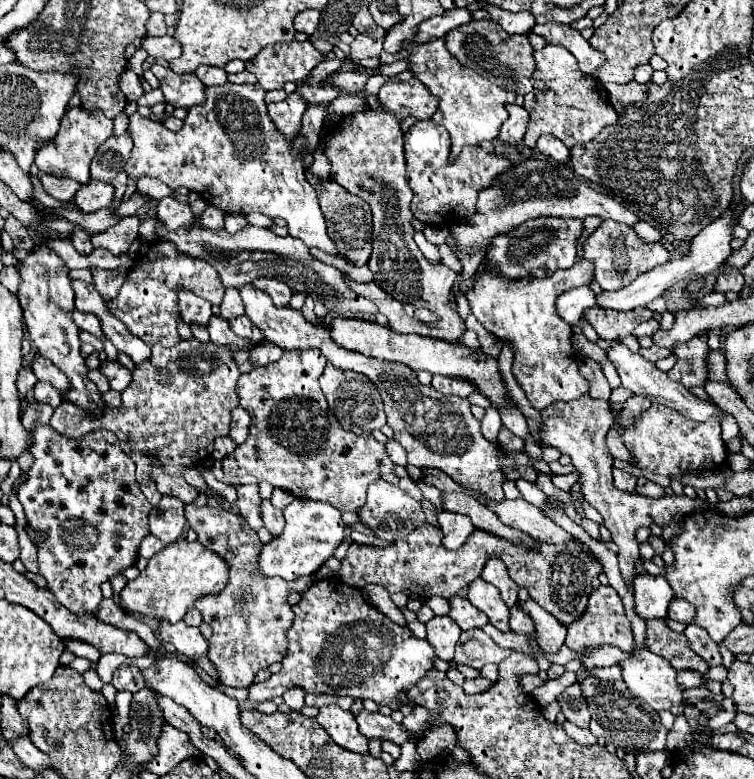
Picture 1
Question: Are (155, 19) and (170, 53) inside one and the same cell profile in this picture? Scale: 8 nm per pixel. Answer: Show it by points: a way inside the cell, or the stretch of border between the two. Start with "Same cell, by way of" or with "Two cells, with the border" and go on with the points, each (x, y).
Two cells, with the border (149, 36), (162, 37), (169, 33)

